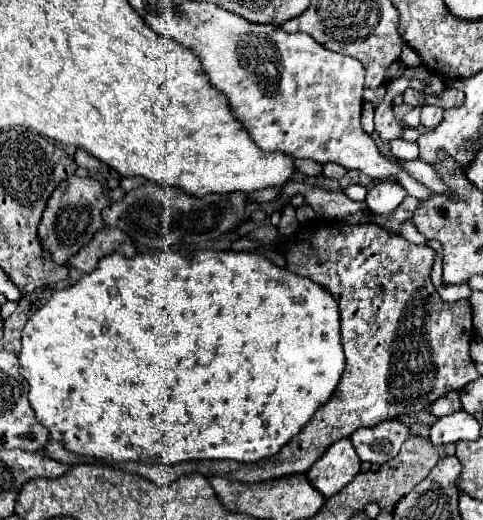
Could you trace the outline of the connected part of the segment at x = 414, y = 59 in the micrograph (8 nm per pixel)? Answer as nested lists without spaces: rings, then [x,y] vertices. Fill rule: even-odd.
[[[404,46],[400,60],[402,60],[402,64],[406,64],[406,66],[420,66],[420,64],[422,64],[420,54],[418,54],[414,48],[410,48],[410,46]]]

